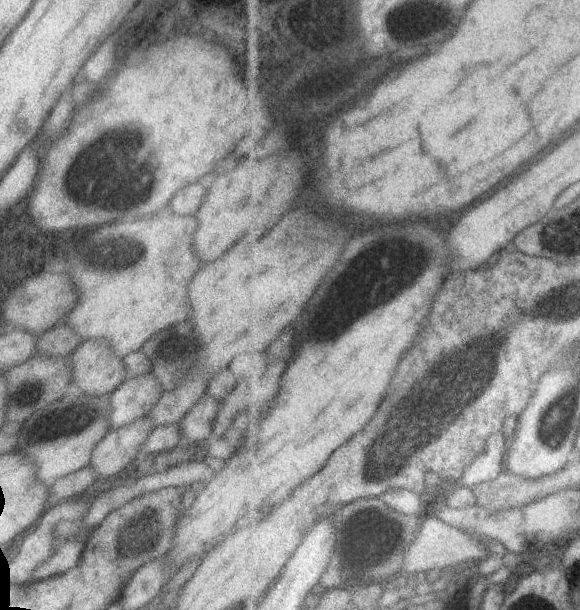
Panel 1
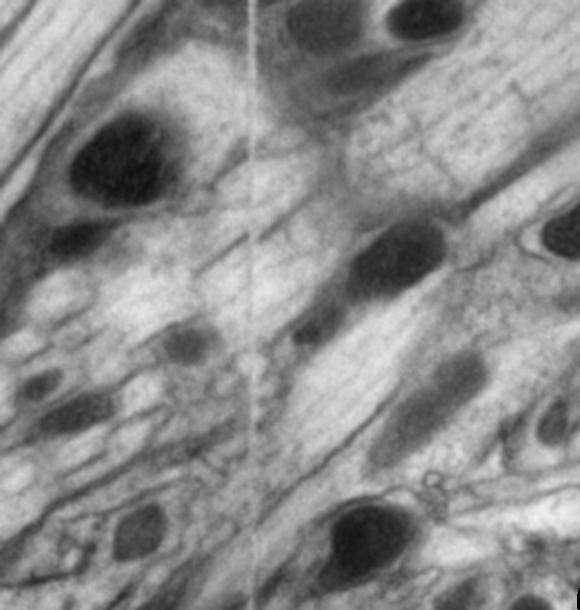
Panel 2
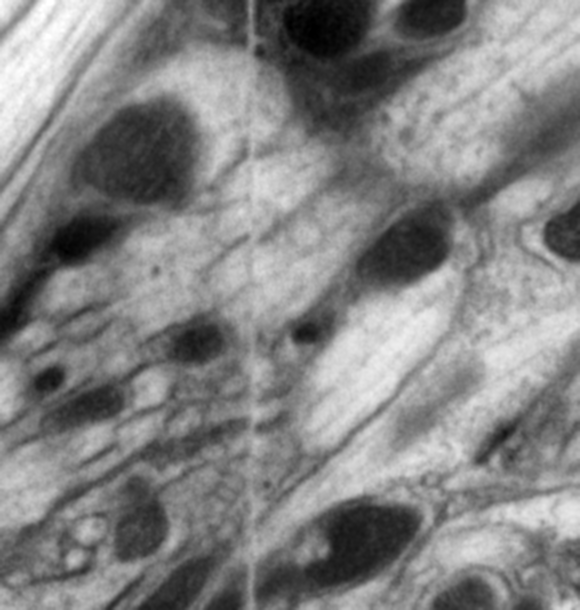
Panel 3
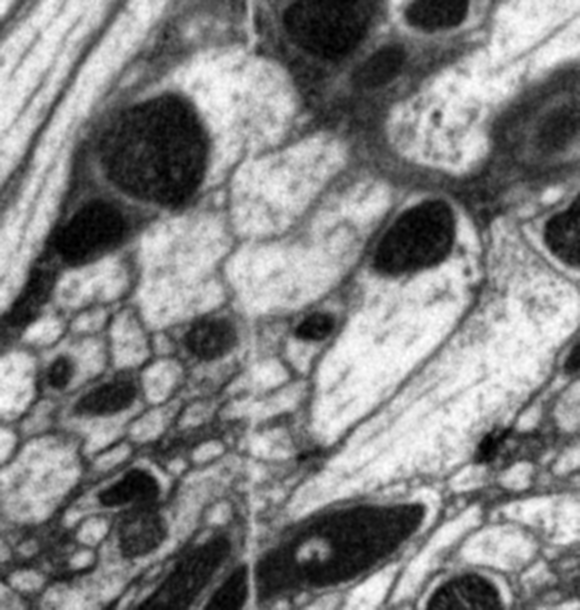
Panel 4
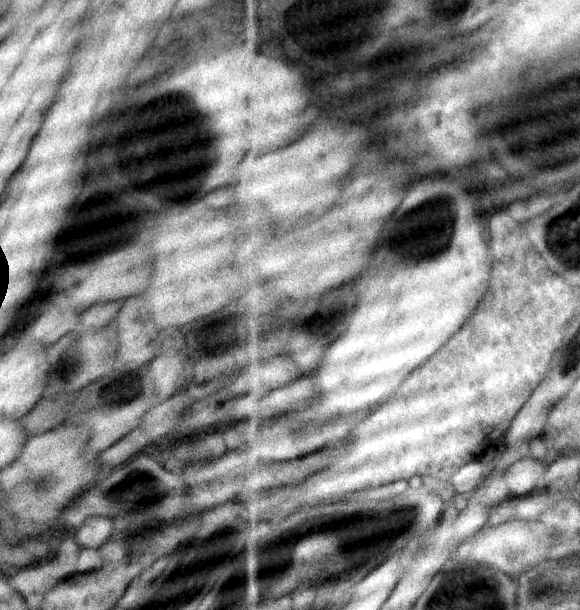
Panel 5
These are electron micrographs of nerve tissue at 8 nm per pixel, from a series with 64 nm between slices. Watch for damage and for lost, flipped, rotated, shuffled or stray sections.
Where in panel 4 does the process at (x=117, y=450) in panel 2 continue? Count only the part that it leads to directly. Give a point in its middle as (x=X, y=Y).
(x=155, y=421)

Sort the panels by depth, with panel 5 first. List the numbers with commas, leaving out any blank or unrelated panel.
5, 4, 3, 2, 1

